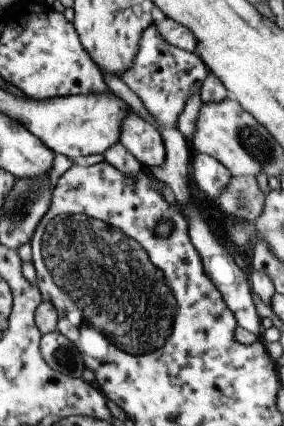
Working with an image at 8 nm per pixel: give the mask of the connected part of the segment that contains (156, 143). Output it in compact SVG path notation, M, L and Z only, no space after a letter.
M131 108L131 114L124 122L123 126L123 138L121 139L121 142L134 154L134 156L136 156L136 158L138 158L138 161L143 167L154 170L156 167L164 166L168 157L164 140L162 139L160 132L148 122L148 120L143 120Z

